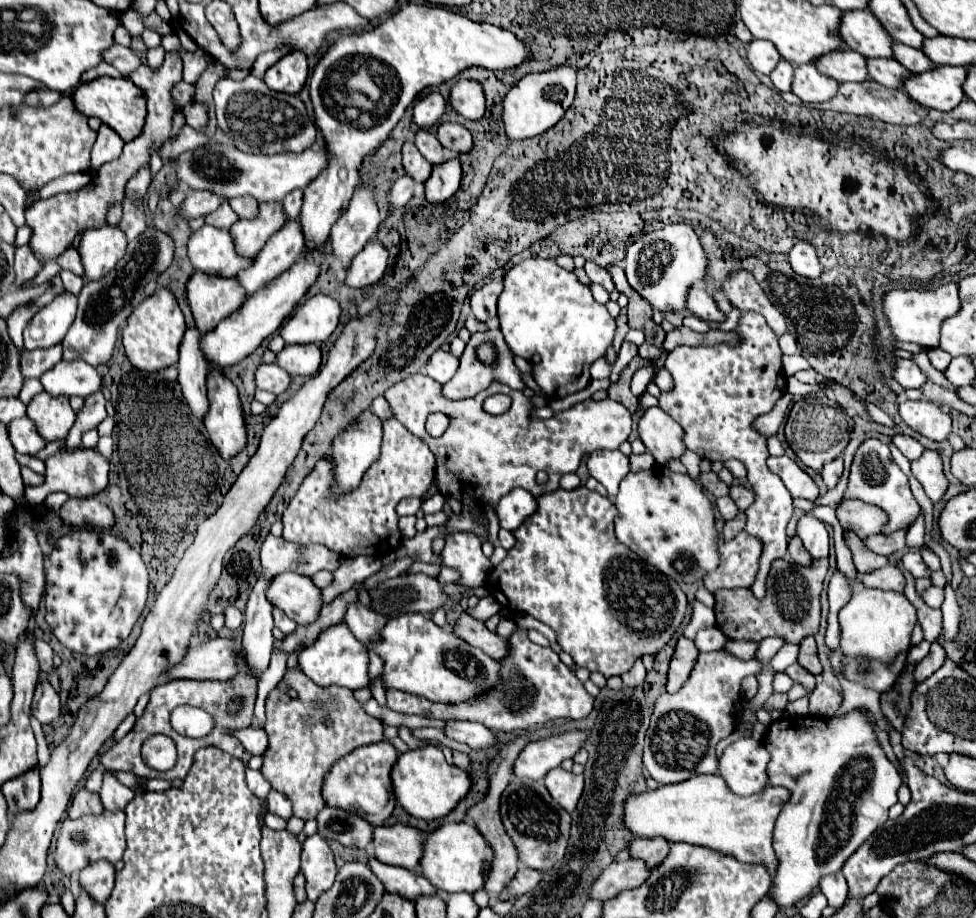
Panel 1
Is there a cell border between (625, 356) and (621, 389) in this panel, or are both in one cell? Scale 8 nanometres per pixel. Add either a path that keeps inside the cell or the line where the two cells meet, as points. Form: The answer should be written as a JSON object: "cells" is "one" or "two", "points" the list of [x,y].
{"cells":"two","points":[[612,383],[618,382],[619,378],[621,377],[621,374],[623,373],[623,370],[627,369],[629,362],[631,362],[631,360],[638,358]]}

